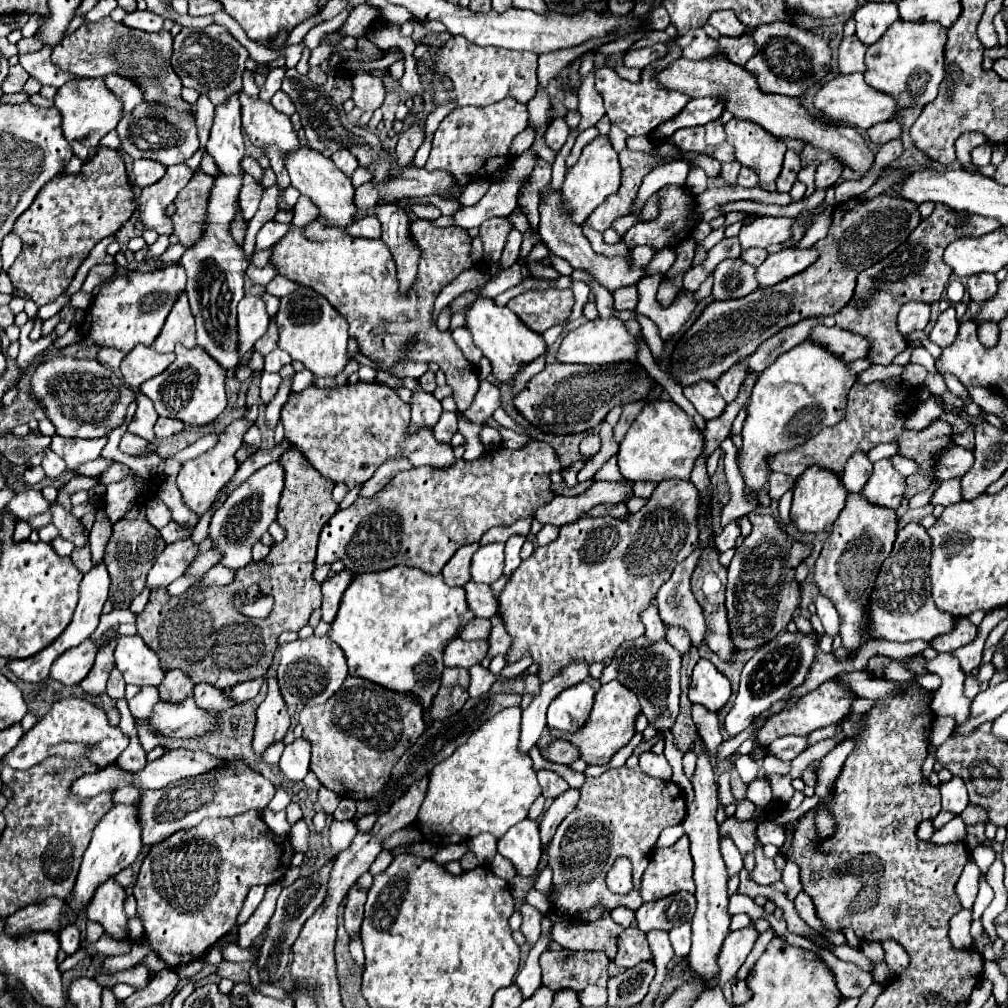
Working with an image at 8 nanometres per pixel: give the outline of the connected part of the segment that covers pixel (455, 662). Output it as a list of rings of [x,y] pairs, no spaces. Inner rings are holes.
[[[453,640],[447,644],[445,652],[443,652],[443,660],[445,666],[455,666],[455,668],[471,668],[475,664],[481,664],[481,660],[487,656],[489,652],[489,640],[475,640],[475,642],[467,642],[467,640]]]

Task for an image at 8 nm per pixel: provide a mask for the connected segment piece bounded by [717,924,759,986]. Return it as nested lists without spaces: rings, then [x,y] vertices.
[[[749,924],[743,930],[737,932],[729,932],[729,936],[723,942],[721,954],[719,954],[719,986],[723,986],[727,980],[733,980],[737,970],[743,966],[745,958],[749,956],[749,952],[753,950],[755,942],[759,938],[759,932],[755,930],[755,924]]]

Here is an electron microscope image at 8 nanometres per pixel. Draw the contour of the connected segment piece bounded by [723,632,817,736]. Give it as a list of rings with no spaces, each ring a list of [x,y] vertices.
[[[797,632],[797,634],[777,636],[775,640],[767,642],[765,646],[761,646],[755,652],[755,656],[743,668],[735,706],[729,710],[729,714],[725,716],[725,722],[723,722],[723,728],[729,736],[737,736],[745,728],[749,728],[755,716],[759,716],[763,710],[767,710],[779,698],[787,696],[793,688],[803,684],[803,680],[809,672],[809,666],[815,660],[815,644],[817,644],[817,634],[805,636],[805,634]]]

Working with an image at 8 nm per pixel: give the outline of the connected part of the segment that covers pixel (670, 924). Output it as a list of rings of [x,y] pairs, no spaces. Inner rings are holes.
[[[675,892],[655,902],[643,904],[637,912],[637,926],[643,932],[651,930],[671,930],[679,924],[691,922],[695,912],[695,896],[691,892]]]

